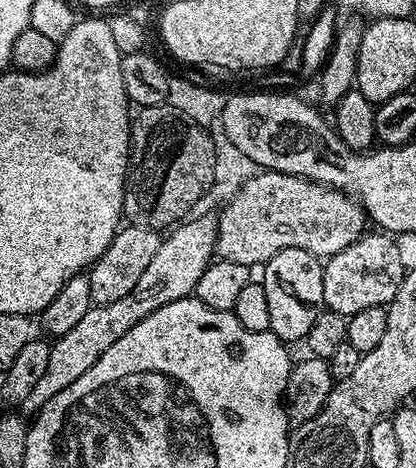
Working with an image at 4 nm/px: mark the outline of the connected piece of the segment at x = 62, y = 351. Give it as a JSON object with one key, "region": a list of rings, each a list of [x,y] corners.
{"region":[[[214,213],[195,217],[188,217],[178,223],[163,238],[161,248],[157,248],[153,260],[145,268],[145,273],[138,278],[137,284],[133,284],[133,292],[129,292],[129,296],[121,296],[121,300],[116,300],[114,304],[93,304],[70,332],[65,332],[65,336],[51,342],[45,376],[41,376],[37,384],[33,384],[33,392],[29,392],[25,403],[26,409],[31,409],[31,412],[38,411],[53,396],[65,392],[65,388],[69,388],[73,380],[85,376],[85,372],[89,372],[89,368],[93,368],[93,364],[97,364],[97,360],[105,356],[106,350],[112,344],[117,344],[117,340],[121,340],[121,336],[125,336],[129,328],[133,328],[133,324],[141,324],[145,316],[157,312],[157,308],[165,308],[165,304],[173,304],[194,295],[197,280],[201,280],[201,276],[216,257],[215,241],[219,231],[219,223]]]}

